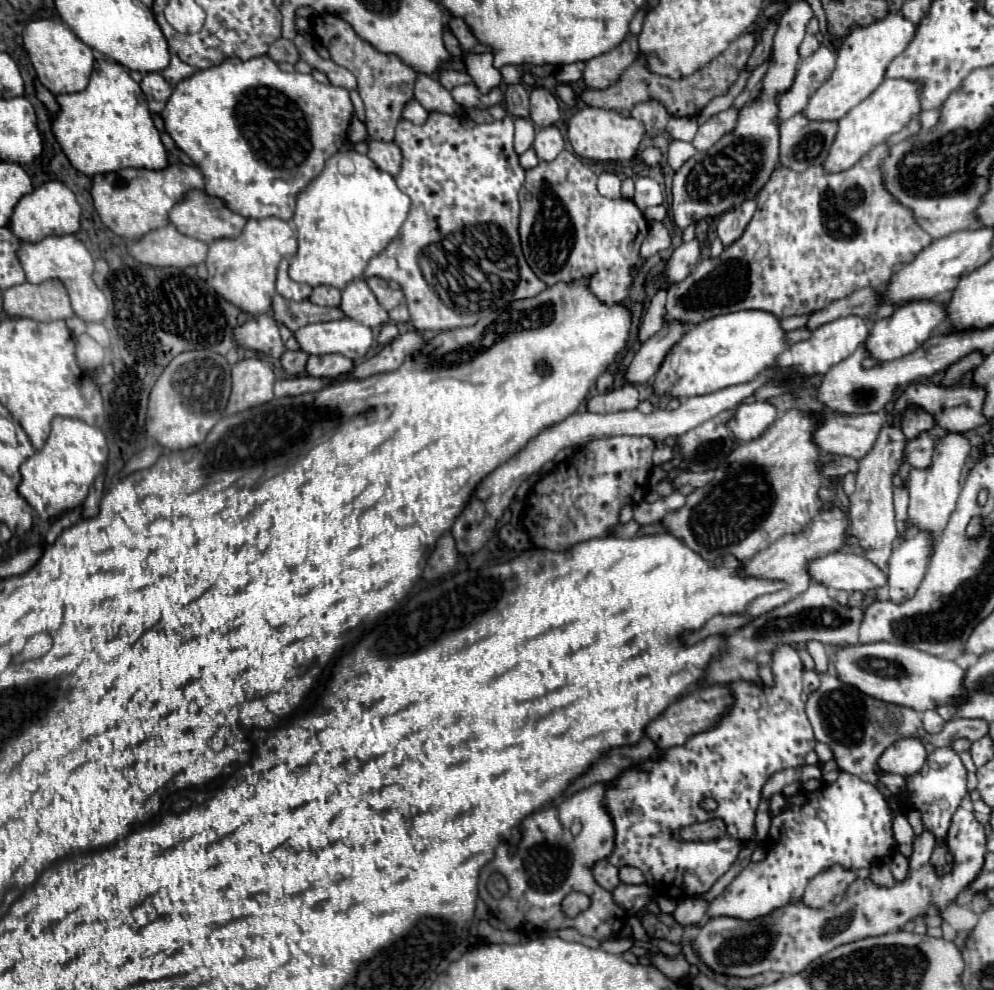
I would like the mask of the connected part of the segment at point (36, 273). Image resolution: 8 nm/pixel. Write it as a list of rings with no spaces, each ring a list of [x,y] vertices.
[[[48,236],[44,240],[36,242],[36,244],[24,244],[22,242],[22,248],[20,248],[18,256],[20,256],[20,262],[26,270],[26,280],[30,284],[40,284],[44,280],[58,278],[68,288],[72,308],[74,308],[74,314],[78,318],[82,318],[86,324],[106,320],[108,300],[106,300],[104,292],[92,280],[94,258],[76,236]]]

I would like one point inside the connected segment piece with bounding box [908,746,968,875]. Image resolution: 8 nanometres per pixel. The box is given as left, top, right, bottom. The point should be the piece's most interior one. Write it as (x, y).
(937, 789)

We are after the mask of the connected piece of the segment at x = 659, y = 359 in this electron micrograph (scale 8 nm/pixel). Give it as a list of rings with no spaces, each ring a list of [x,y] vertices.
[[[678,320],[670,322],[664,326],[658,334],[648,338],[640,350],[634,354],[628,370],[626,370],[626,380],[632,384],[644,384],[648,382],[664,362],[666,354],[670,348],[690,330],[690,324],[682,324]]]

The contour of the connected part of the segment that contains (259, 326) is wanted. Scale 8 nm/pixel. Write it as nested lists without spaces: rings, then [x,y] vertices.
[[[260,314],[244,326],[236,328],[234,340],[244,348],[264,352],[272,358],[280,358],[286,350],[278,332],[278,324],[270,314]]]

